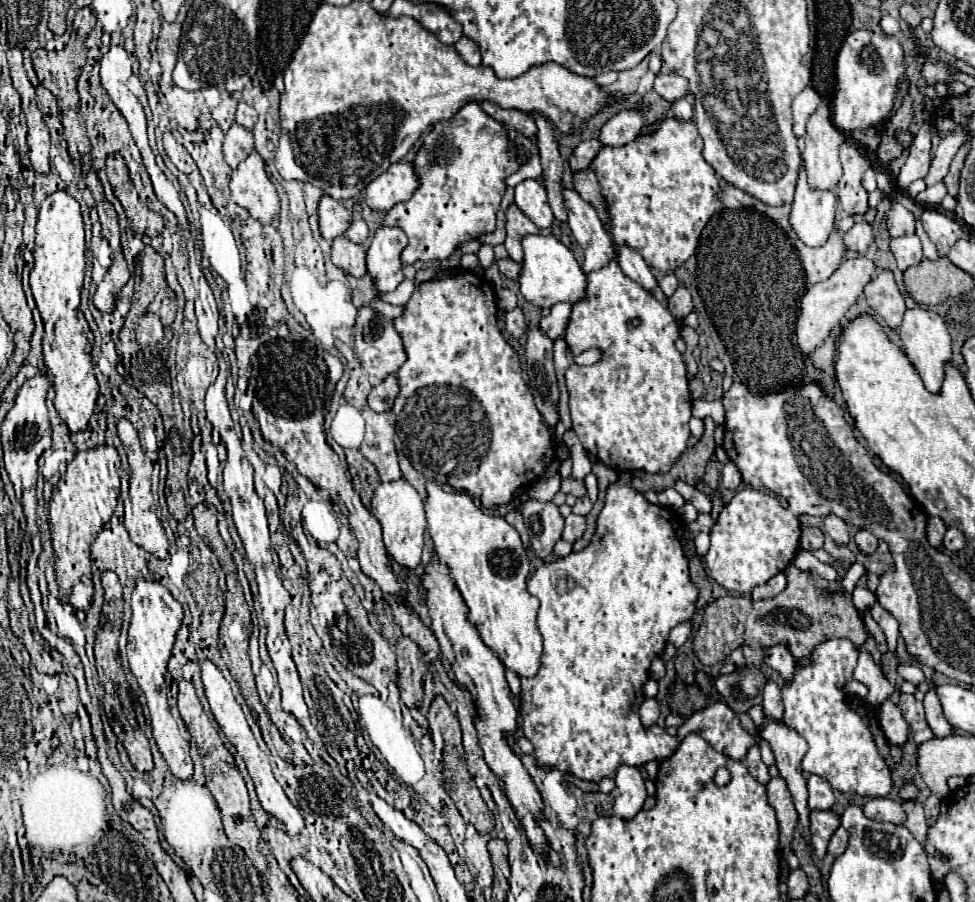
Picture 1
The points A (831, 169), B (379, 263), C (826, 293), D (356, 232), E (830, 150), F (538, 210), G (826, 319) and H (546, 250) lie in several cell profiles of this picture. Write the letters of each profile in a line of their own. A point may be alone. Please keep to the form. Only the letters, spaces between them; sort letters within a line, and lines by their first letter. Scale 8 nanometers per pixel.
A E
B
C G
D
F
H

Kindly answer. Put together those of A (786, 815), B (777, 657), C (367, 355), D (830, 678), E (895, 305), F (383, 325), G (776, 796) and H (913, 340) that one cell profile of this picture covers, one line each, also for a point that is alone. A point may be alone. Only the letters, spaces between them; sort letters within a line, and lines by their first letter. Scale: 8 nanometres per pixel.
A G
B
C F
D
E
H

